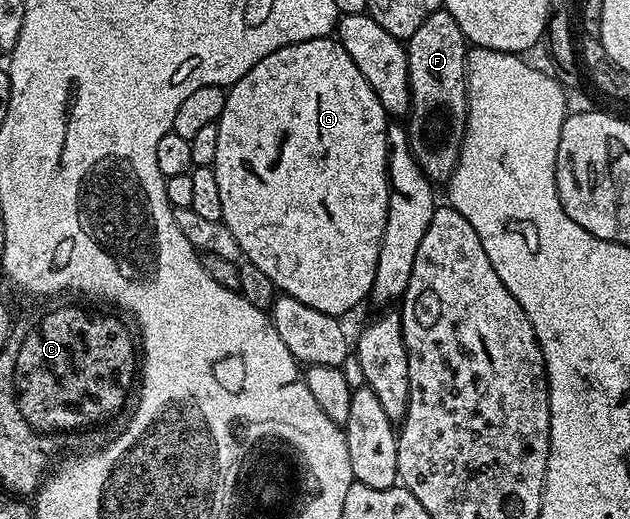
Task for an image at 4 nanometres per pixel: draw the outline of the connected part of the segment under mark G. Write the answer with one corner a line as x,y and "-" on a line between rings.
336,38
312,39
283,49
275,49
255,69
243,73
239,81
225,92
223,113
217,119
219,146
215,149
215,161
212,168
215,181
219,185
219,201
223,204
221,222
235,235
242,256
248,262
259,265
267,277
271,277
274,288
282,295
295,297
319,313
345,317
364,299
370,298
375,281
375,265
379,265
379,249
387,225
387,205
389,204
389,124
390,116
383,109
375,89
367,85
367,77
359,73
359,65
351,61
347,49
343,49

